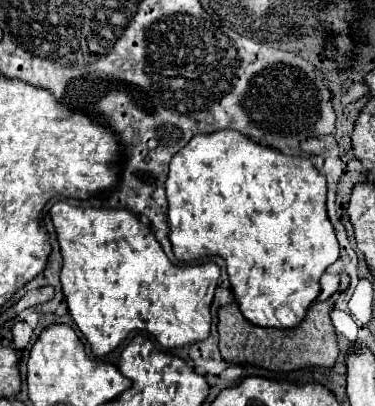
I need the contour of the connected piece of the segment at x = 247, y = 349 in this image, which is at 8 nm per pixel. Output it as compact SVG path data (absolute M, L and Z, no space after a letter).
M335 297L327 301L315 301L307 309L305 319L291 329L271 329L251 325L239 311L239 303L229 303L219 309L219 347L227 363L253 363L269 371L293 371L299 367L331 367L337 361L339 345L337 333L331 323L331 309Z

